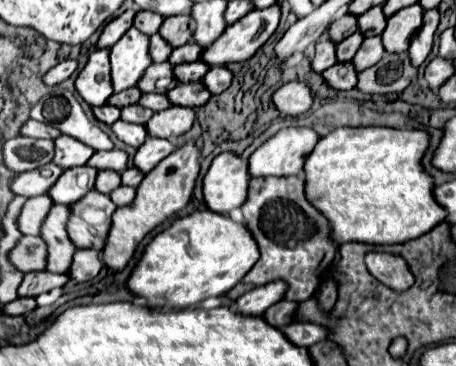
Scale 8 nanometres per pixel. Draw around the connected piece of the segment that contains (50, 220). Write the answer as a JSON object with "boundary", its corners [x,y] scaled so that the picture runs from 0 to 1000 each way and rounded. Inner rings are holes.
{"boundary":[[[121,557],[121,568],[112,568],[103,601],[94,607],[90,645],[94,645],[94,656],[103,656],[103,678],[107,678],[107,705],[103,705],[107,743],[151,743],[151,732],[156,732],[164,667],[156,661],[156,650],[147,639],[151,590],[156,590],[156,563]]]}

